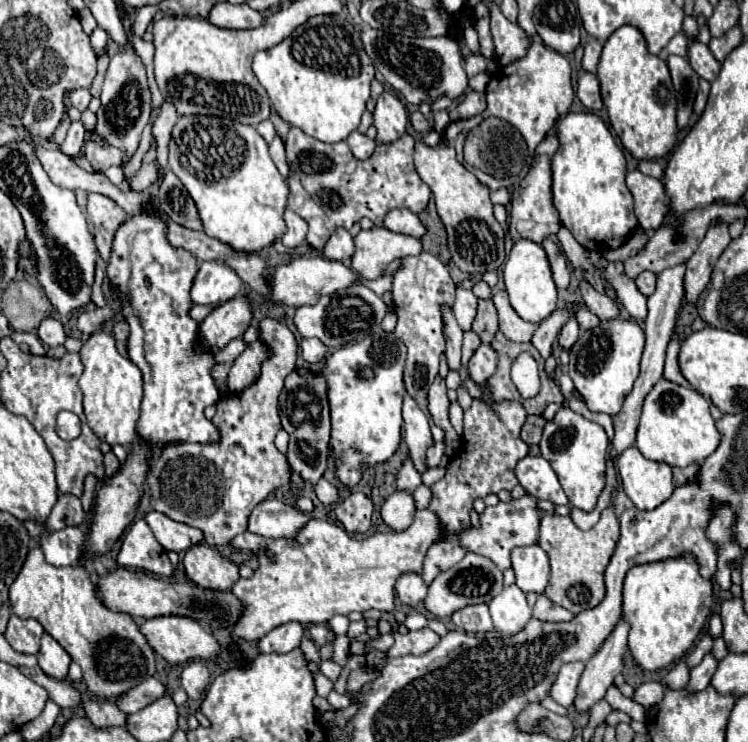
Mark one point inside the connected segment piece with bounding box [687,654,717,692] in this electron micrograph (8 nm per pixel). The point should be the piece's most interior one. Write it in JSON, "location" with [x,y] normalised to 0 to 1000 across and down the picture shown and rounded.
{"location":[936,910]}

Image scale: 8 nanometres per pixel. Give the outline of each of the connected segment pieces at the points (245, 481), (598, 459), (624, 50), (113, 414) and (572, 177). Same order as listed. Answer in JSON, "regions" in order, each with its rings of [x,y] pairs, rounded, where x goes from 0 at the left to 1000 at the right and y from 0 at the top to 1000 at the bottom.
{"regions":[[[[365,429],[346,434],[346,458],[360,472],[346,509],[325,528],[309,528],[287,544],[290,555],[282,569],[293,580],[293,593],[285,598],[223,598],[205,615],[197,642],[205,687],[234,704],[266,712],[279,736],[306,733],[317,720],[328,717],[336,687],[389,647],[386,623],[368,604],[368,588],[376,580],[370,536],[381,507],[394,499],[397,458],[384,439]]],[[[753,547],[737,569],[726,577],[726,590],[721,596],[723,615],[737,625],[739,636],[745,639],[761,677],[782,690],[790,690],[798,679],[801,666],[809,658],[809,609],[811,609],[811,585],[809,580],[769,558],[763,550]]],[[[830,35],[809,57],[798,89],[803,132],[830,194],[852,216],[881,216],[905,194],[905,135],[889,81],[865,70],[862,51],[846,35]]],[[[146,447],[122,450],[111,461],[106,480],[114,493],[106,512],[106,523],[111,528],[111,550],[119,577],[135,596],[143,596],[148,601],[175,598],[183,590],[183,569],[191,539],[189,499],[172,482],[164,482],[156,474],[154,456]]],[[[761,151],[745,164],[747,202],[739,210],[739,278],[747,286],[750,302],[769,318],[774,329],[787,337],[798,337],[798,329],[811,329],[811,323],[841,323],[852,307],[852,294],[846,288],[846,264],[836,251],[836,210],[825,191],[820,189],[809,164],[793,151]]]]}

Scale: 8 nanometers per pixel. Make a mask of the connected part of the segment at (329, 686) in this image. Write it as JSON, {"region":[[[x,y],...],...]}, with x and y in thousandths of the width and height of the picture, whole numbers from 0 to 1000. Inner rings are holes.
{"region":[[[424,903],[424,908],[421,908],[421,927],[424,927],[426,938],[440,938],[440,933],[445,930],[445,919],[437,911],[432,911],[429,903]]]}

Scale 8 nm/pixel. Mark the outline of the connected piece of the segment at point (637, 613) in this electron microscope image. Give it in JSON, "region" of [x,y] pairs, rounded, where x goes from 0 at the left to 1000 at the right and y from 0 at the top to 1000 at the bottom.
{"region":[[[900,752],[876,760],[846,763],[836,776],[833,790],[833,836],[844,844],[841,881],[846,887],[846,895],[852,895],[860,903],[876,906],[894,898],[900,889],[910,889],[932,863],[937,846],[943,844],[943,836],[951,825],[951,814],[953,814],[953,787],[951,782],[940,782],[934,776],[934,763],[929,755]]]}

